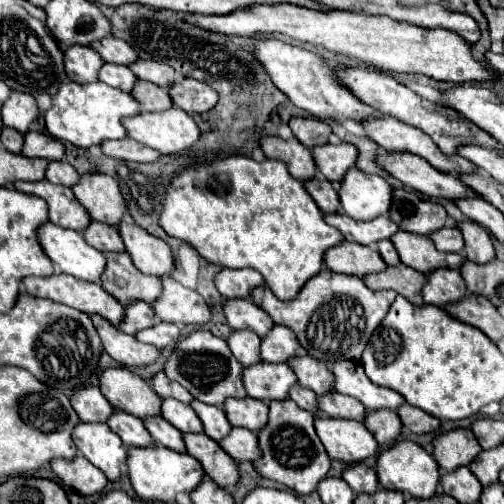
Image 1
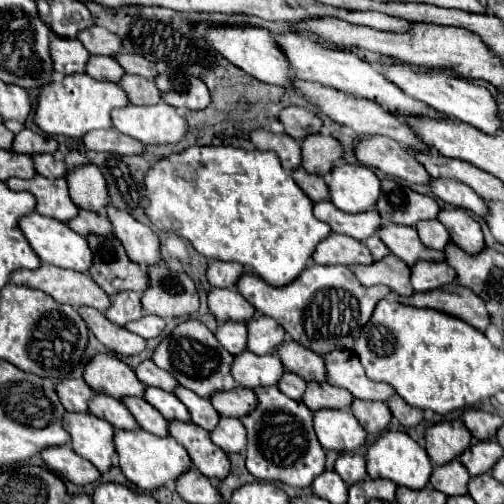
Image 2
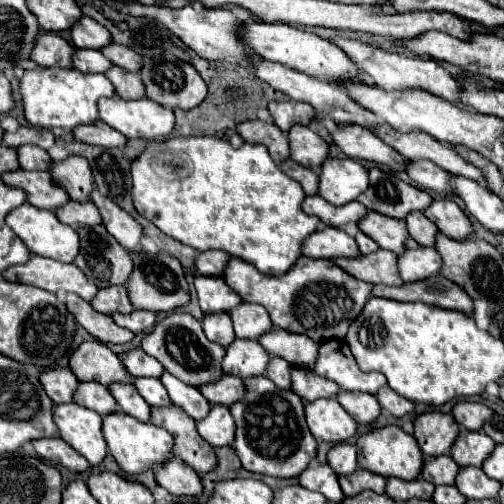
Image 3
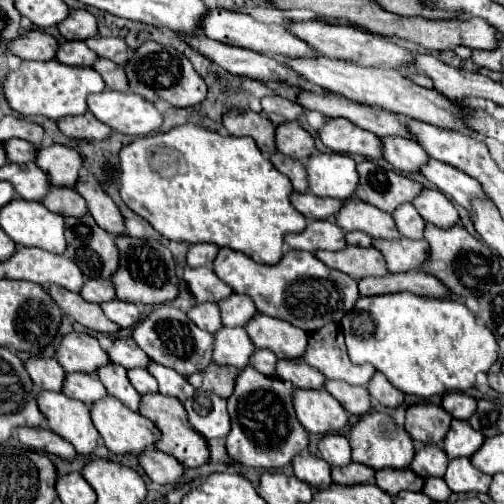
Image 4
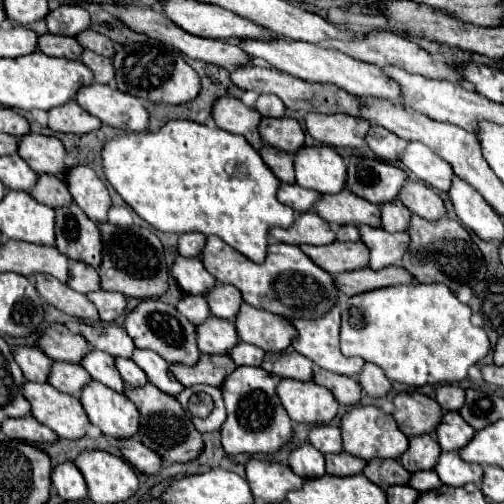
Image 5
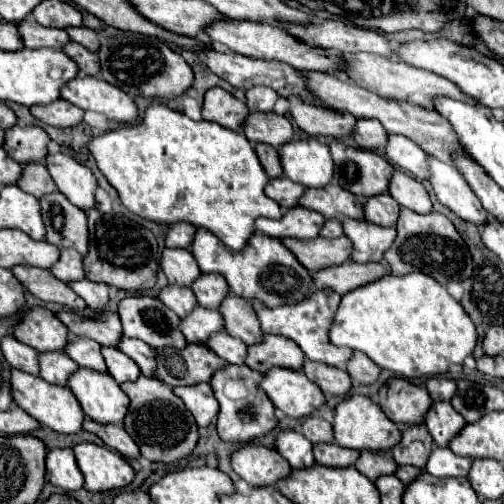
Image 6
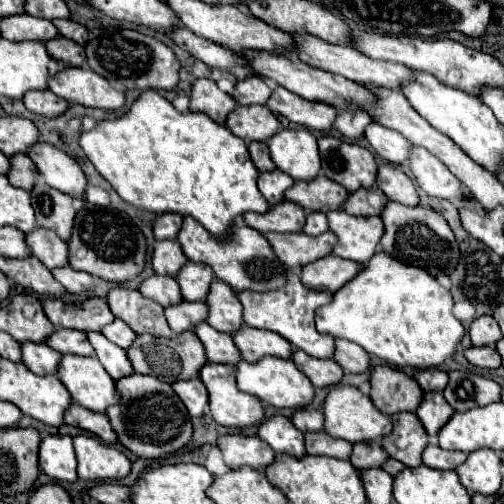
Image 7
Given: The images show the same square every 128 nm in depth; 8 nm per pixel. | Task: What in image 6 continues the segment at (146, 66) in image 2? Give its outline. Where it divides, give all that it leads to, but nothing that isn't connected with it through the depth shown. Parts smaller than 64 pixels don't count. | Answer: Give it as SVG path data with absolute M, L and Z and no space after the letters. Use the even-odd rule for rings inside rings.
M80 26L80 28L66 28L66 32L68 32L70 40L76 40L84 48L88 48L90 52L96 52L96 48L100 46L100 42L96 38L96 32L90 30L90 28L84 28L84 26Z

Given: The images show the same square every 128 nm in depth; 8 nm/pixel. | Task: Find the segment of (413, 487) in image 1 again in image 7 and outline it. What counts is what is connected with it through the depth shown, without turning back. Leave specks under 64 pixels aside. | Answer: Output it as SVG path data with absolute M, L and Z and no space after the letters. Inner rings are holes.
M332 386L330 392L326 394L324 400L324 432L328 432L334 438L344 438L348 442L370 442L370 440L380 440L382 436L392 432L392 422L386 414L382 414L372 400L362 394L354 386Z

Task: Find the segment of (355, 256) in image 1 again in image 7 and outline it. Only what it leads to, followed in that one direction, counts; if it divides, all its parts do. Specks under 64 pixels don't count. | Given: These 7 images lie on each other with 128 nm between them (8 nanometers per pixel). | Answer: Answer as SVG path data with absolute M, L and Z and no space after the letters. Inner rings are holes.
M284 200L284 204L270 206L270 210L264 214L246 212L242 218L250 228L254 228L262 234L266 234L266 232L300 232L304 226L304 220L306 220L306 212L298 204Z

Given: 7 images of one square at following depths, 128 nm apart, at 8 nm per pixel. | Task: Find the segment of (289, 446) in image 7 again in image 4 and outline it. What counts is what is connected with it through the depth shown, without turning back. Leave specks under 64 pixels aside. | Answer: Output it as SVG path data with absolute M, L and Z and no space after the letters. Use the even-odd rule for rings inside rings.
M302 454L292 460L294 474L314 488L328 488L332 484L330 466L324 464L324 458L314 454Z

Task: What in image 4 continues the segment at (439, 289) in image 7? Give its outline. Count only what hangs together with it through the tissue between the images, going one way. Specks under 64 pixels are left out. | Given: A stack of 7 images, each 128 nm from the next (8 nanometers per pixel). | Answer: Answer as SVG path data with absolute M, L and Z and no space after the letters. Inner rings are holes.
M410 292L364 296L356 300L352 312L346 312L342 320L342 332L346 338L348 356L354 364L372 364L392 382L392 386L420 398L430 398L436 394L442 396L446 392L466 392L474 386L476 374L488 372L488 368L498 358L494 334L486 326L476 324L474 314L460 298L454 296L428 298Z

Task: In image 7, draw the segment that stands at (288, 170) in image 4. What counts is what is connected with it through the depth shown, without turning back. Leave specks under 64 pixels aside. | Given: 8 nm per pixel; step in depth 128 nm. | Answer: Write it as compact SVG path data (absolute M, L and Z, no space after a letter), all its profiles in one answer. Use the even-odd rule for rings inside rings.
M250 142L248 144L248 152L250 152L250 158L254 162L254 166L260 170L260 172L272 172L276 166L272 164L272 158L270 158L270 152L268 152L268 144L266 142Z

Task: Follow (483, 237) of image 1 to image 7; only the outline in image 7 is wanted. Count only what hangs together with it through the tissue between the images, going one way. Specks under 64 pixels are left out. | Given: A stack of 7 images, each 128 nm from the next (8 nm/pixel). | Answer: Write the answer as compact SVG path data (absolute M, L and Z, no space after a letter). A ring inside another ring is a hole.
M392 164L378 166L376 188L380 188L388 196L388 200L396 200L406 206L416 206L420 202L414 182Z

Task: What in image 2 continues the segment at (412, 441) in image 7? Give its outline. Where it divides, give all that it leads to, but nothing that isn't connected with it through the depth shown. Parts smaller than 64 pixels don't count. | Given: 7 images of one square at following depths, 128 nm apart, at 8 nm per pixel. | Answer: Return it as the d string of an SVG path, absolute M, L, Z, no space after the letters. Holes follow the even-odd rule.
M452 460L450 464L442 464L442 466L436 466L432 470L432 476L430 476L430 484L444 492L446 496L460 496L460 494L468 494L468 480L470 480L470 474L468 470L460 464L460 460Z

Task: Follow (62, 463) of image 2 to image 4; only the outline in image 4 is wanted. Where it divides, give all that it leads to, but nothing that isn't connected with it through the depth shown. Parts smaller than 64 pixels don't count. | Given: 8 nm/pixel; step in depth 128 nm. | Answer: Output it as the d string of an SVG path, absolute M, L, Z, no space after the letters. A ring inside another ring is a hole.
M16 428L16 436L24 446L32 450L50 452L64 460L72 460L76 456L74 446L48 428Z

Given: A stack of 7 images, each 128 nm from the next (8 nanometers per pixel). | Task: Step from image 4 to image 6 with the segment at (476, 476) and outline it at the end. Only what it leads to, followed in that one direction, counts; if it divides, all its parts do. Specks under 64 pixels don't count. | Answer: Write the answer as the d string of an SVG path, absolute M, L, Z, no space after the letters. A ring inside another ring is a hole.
M434 448L432 456L428 458L426 472L432 476L444 478L444 476L468 476L468 470L472 466L470 458L460 458L450 452L450 448Z

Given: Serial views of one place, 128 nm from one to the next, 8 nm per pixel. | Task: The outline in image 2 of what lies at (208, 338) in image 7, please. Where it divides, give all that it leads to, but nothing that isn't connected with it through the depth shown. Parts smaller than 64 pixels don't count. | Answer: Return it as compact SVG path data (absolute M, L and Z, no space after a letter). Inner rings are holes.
M284 370L284 376L280 378L278 388L280 388L288 398L300 400L300 398L302 398L302 394L304 394L304 390L306 390L306 382L304 382L300 376L296 376L294 372Z

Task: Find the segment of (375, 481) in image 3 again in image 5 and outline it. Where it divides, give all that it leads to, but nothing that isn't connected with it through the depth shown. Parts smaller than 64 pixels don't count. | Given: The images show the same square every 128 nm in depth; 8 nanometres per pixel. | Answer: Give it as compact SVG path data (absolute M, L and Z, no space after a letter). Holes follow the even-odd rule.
M340 452L336 456L328 454L326 458L326 472L334 476L352 476L360 474L366 466L366 460L360 460L356 456L348 456L348 452Z

